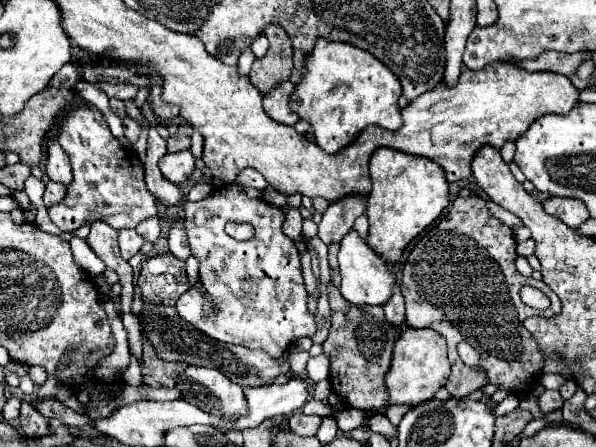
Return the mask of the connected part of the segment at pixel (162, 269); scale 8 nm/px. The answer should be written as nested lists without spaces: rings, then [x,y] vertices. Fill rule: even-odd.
[[[161,253],[143,261],[137,283],[147,301],[163,305],[175,305],[183,291],[189,289],[185,263],[177,261],[171,253]]]

